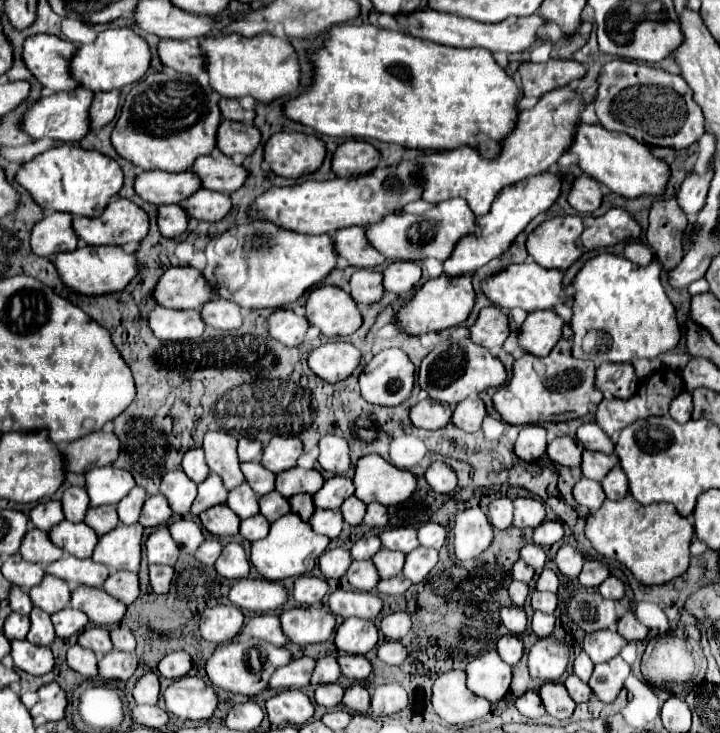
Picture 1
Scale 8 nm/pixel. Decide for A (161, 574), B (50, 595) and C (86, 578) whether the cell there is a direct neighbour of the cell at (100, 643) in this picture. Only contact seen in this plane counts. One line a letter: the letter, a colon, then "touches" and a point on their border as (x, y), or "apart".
A: apart
B: apart
C: apart

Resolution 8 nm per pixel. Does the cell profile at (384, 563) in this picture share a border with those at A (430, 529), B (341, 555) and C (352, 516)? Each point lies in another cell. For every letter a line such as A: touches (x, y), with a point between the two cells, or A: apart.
A: apart
B: apart
C: apart

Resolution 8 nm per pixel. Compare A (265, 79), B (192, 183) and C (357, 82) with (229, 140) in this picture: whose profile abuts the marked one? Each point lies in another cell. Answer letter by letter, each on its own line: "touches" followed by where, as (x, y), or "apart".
A: apart
B: apart
C: apart

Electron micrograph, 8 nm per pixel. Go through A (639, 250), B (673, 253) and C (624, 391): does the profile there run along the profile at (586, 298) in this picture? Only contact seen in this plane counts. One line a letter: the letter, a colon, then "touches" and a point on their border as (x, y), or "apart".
A: touches (635, 262)
B: touches (658, 262)
C: touches (614, 362)

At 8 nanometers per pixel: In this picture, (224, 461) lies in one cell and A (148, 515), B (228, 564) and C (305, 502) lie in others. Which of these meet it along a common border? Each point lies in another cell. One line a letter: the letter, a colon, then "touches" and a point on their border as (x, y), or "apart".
A: apart
B: apart
C: apart

